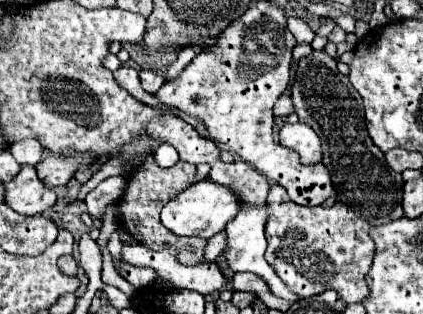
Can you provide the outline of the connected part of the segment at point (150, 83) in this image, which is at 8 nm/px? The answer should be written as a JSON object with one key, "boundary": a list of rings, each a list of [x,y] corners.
{"boundary":[[[139,71],[139,79],[141,79],[143,89],[149,91],[150,94],[155,93],[165,83],[165,79],[159,73],[153,73],[153,71]]]}

